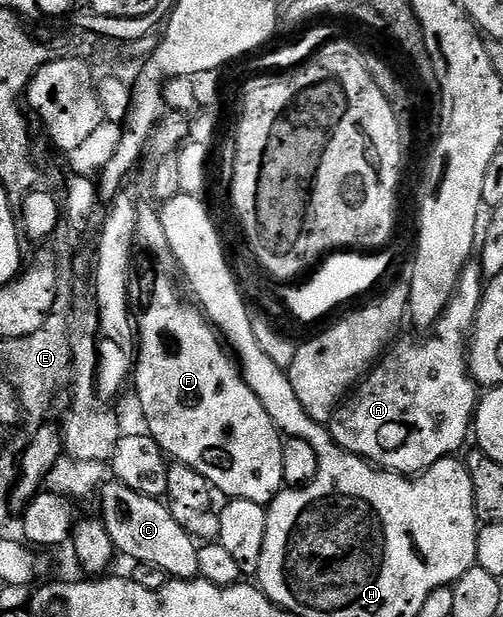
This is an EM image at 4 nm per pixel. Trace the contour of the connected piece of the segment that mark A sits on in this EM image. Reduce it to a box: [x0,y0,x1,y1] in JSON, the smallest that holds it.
[327,261,483,477]

